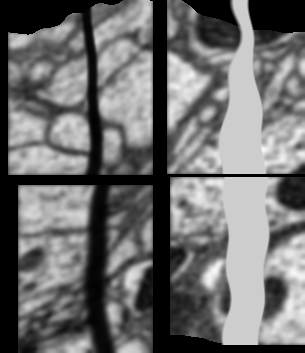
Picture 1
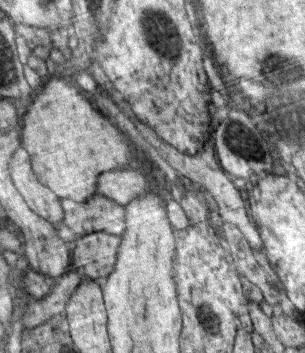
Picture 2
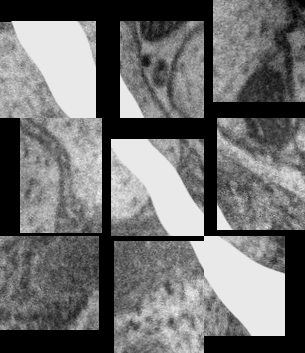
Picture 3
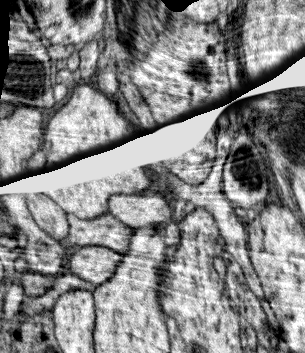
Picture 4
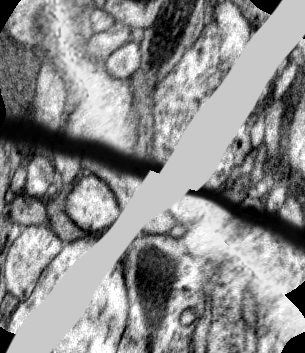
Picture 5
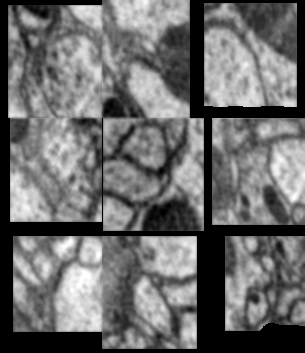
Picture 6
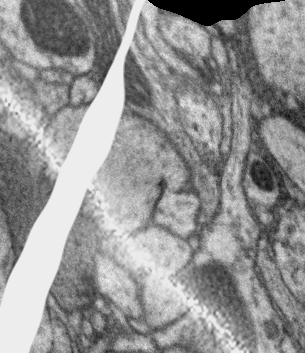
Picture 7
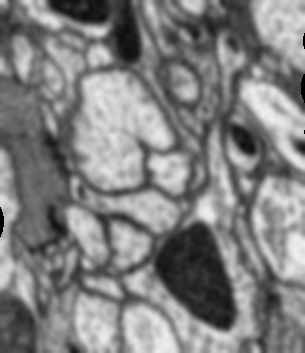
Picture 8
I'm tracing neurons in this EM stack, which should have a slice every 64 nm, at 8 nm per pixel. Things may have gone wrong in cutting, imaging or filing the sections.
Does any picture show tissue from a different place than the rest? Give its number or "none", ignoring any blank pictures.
3

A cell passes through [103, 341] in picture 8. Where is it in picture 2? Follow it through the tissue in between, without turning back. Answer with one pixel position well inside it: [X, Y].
[86, 313]

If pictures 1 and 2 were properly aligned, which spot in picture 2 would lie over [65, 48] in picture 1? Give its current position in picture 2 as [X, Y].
[6, 255]

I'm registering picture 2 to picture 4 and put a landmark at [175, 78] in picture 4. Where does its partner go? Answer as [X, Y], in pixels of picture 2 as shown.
[147, 53]

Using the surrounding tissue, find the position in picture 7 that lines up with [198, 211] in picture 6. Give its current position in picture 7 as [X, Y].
[229, 278]

